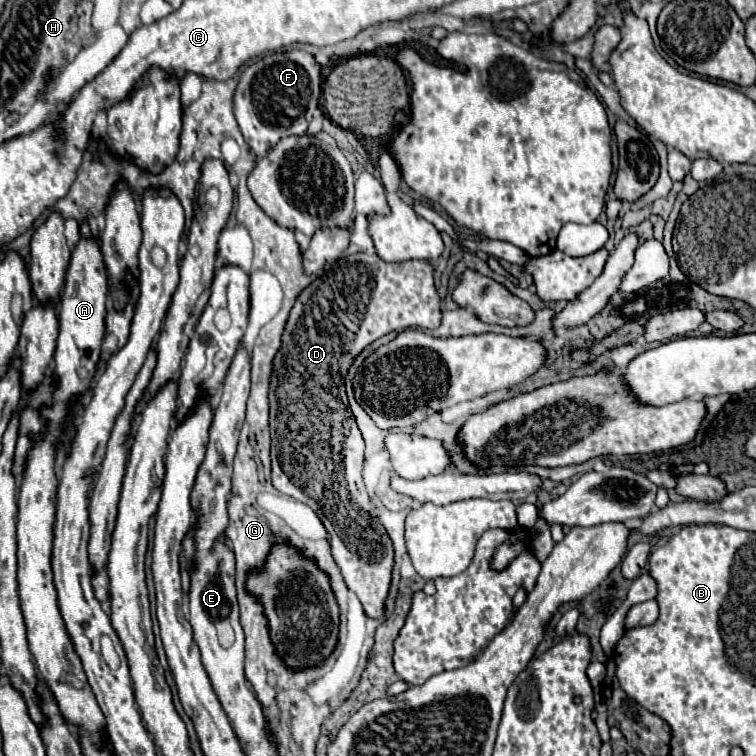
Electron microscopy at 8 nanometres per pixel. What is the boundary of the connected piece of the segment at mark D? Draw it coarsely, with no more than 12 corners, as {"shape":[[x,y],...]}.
{"shape":[[339,258],[299,294],[269,390],[273,486],[317,512],[383,616],[393,544],[343,378],[439,328],[425,260]]}

